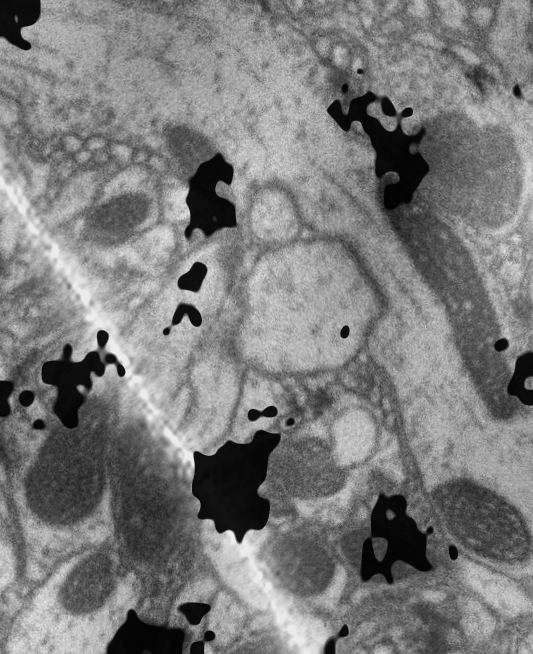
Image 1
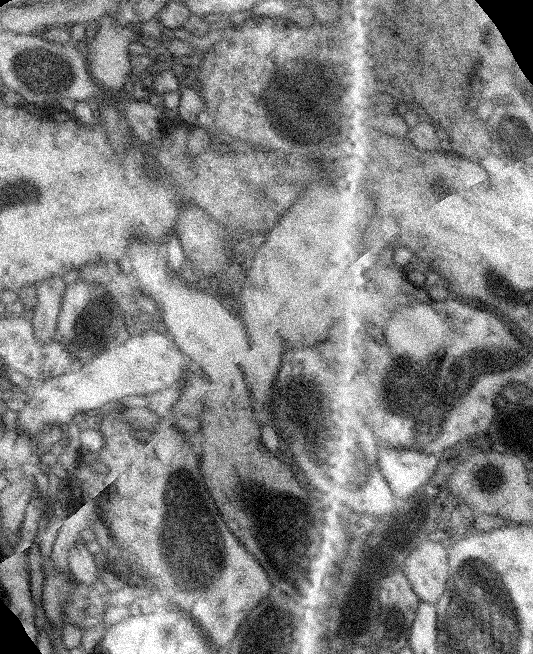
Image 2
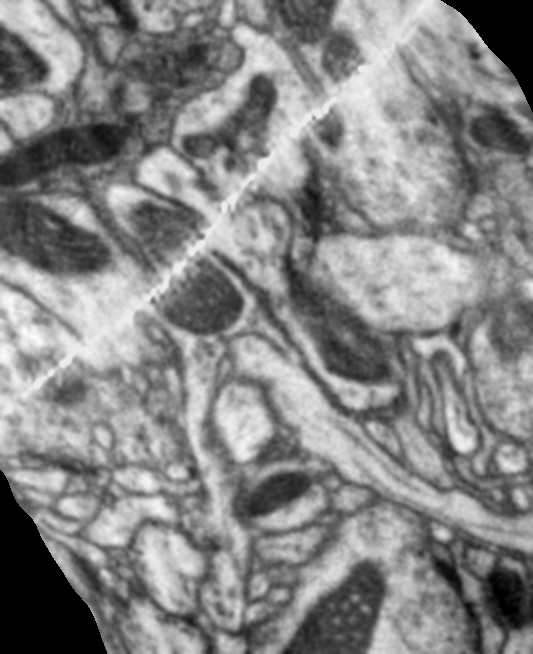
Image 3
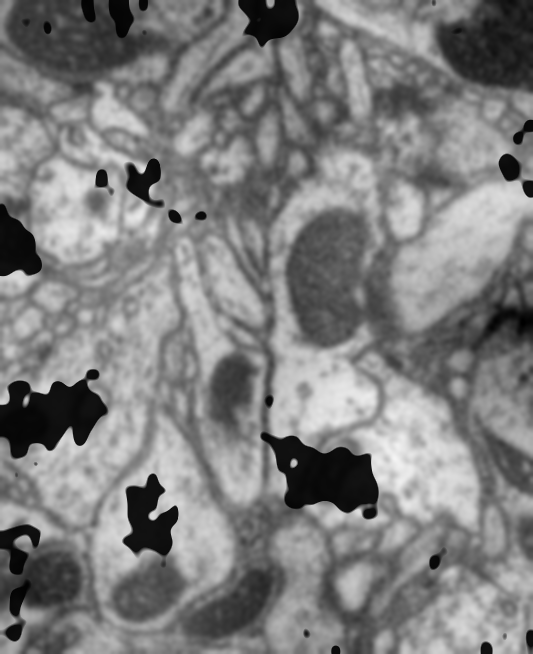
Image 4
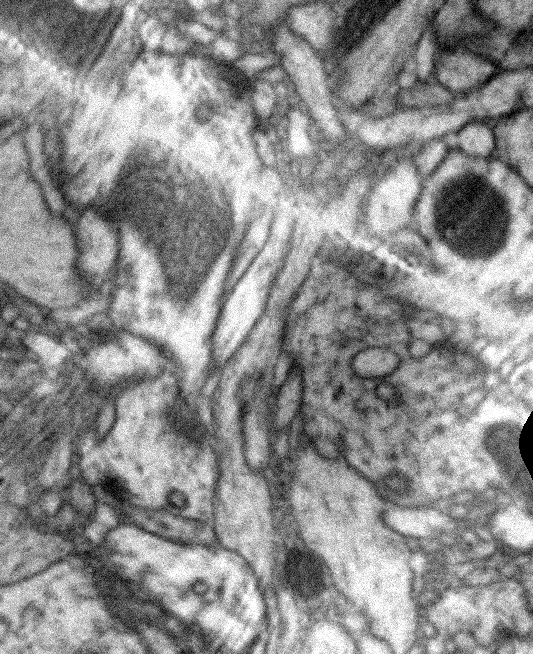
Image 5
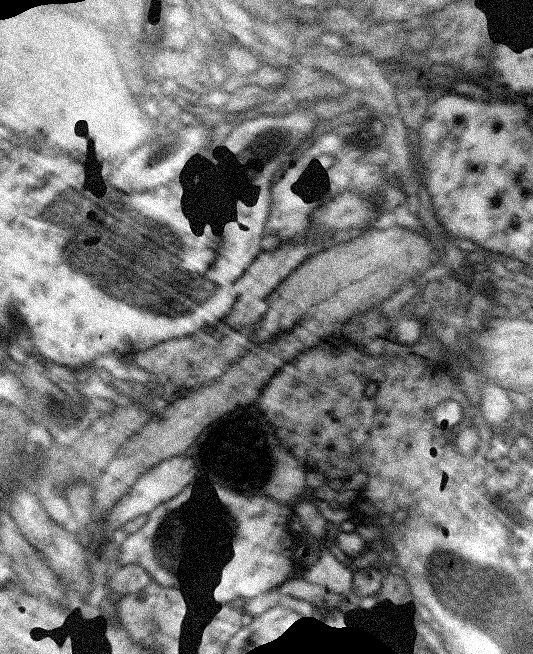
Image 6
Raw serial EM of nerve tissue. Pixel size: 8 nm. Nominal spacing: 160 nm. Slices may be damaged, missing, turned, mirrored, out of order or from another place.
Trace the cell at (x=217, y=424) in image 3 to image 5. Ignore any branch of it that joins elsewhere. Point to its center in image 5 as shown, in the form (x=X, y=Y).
(x=248, y=299)

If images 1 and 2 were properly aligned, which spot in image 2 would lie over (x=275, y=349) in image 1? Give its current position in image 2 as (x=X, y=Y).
(x=304, y=350)

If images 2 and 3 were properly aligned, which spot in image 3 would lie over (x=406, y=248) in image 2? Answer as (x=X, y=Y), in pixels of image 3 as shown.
(x=331, y=224)

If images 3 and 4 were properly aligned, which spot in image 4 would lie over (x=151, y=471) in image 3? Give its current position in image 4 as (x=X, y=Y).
(x=120, y=283)

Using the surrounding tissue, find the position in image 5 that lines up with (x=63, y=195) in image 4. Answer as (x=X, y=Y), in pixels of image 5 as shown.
(x=507, y=218)

